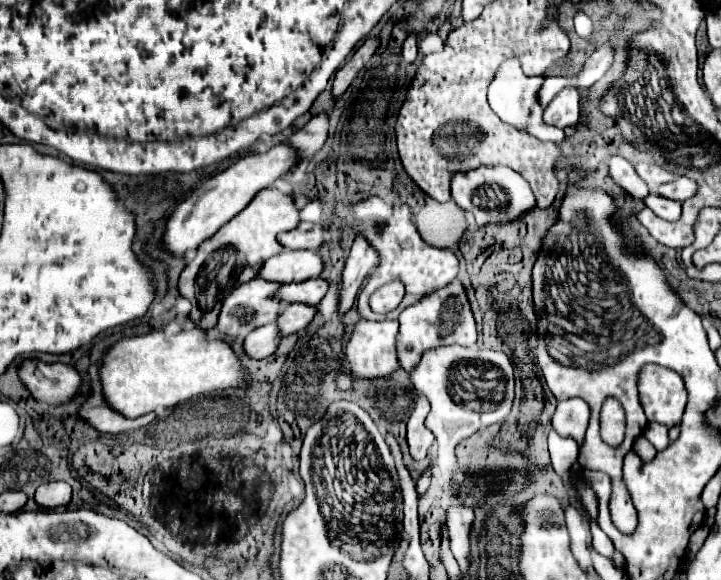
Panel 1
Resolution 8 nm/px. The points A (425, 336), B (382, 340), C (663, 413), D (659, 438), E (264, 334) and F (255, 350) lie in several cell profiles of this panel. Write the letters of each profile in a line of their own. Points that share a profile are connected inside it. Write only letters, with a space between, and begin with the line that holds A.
A
B
C
D
E F

